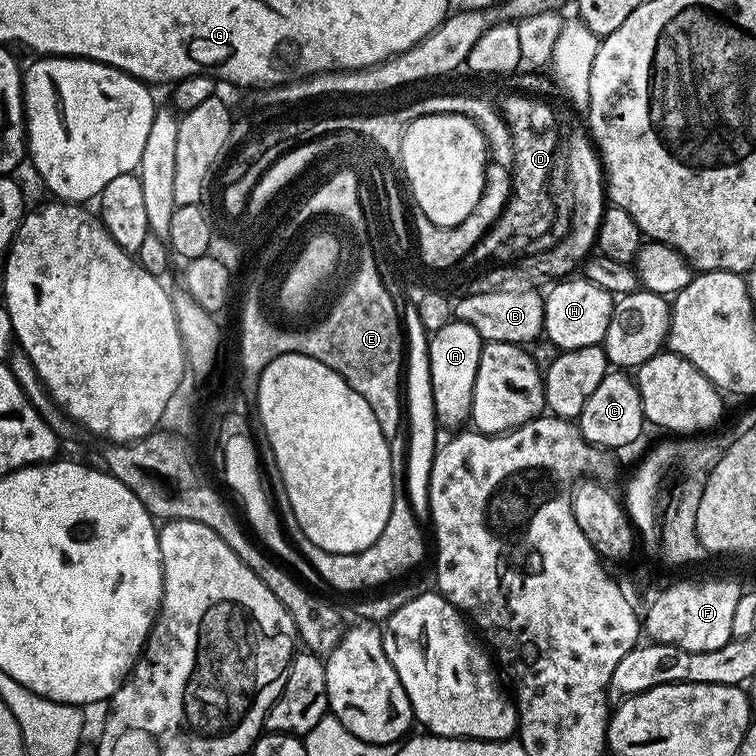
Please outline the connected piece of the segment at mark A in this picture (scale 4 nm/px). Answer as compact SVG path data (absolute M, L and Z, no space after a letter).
M453 318L442 330L431 333L428 341L430 378L433 380L434 410L437 421L448 430L456 430L469 423L472 414L472 395L474 394L474 378L478 374L478 358L482 354L485 341L481 340L478 330L466 322Z

